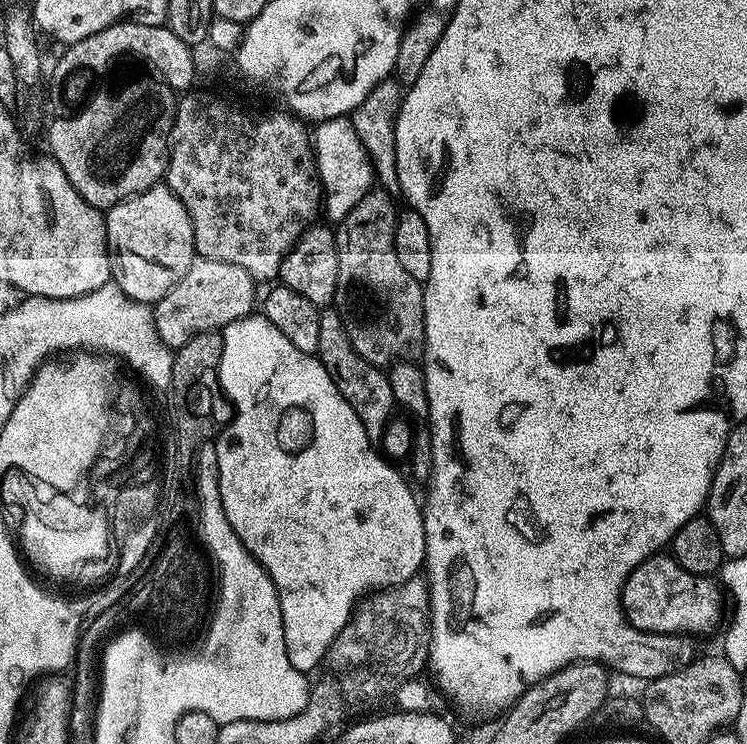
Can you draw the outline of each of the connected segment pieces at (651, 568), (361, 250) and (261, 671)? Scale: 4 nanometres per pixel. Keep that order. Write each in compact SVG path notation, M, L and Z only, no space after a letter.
M657 554L641 562L625 578L620 605L624 607L624 619L645 632L697 634L719 622L720 596L722 592L715 579L690 574L671 555Z
M373 190L366 194L366 198L362 198L362 202L358 202L358 206L354 206L354 210L350 210L350 214L346 214L344 220L339 221L336 233L336 249L338 250L338 286L336 287L336 298L334 307L340 313L342 322L346 326L346 334L350 338L350 342L354 346L354 350L358 350L358 354L362 354L362 358L366 358L366 362L370 362L376 368L387 369L389 366L399 364L401 362L412 362L417 359L416 355L424 352L424 290L425 285L419 280L410 278L407 270L402 270L402 262L398 262L398 250L394 246L394 234L396 233L396 217L398 208L392 205L392 200L384 192Z
M209 442L203 445L199 449L198 455L204 460L204 464L200 464L200 484L202 486L202 495L204 495L204 540L208 540L212 552L216 552L216 557L220 559L220 568L224 568L224 600L220 600L220 616L216 616L216 628L212 628L212 640L208 640L208 648L204 648L204 652L200 652L200 656L194 657L193 661L186 659L185 656L164 656L164 660L144 660L144 668L140 668L140 688L142 688L142 684L146 686L148 680L154 678L154 674L168 674L167 677L164 676L164 679L168 680L168 686L172 686L172 692L168 690L168 694L176 694L176 696L168 696L168 698L176 698L176 700L172 700L172 702L176 702L176 710L210 714L210 718L214 718L219 725L238 722L239 720L288 719L308 706L309 677L303 672L294 670L294 666L290 666L290 658L286 654L286 638L284 637L284 623L282 622L282 610L280 609L280 593L276 591L274 582L266 574L266 570L242 546L238 534L234 534L230 522L226 522L226 514L222 510L220 491L218 490L218 458L216 457L215 443Z

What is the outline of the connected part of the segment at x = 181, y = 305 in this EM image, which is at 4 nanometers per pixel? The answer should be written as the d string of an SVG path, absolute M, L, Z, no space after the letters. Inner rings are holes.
M200 256L192 261L184 277L154 305L158 338L175 350L186 346L186 342L198 334L222 330L230 322L253 315L255 308L252 307L258 304L256 288L257 281L242 266Z

